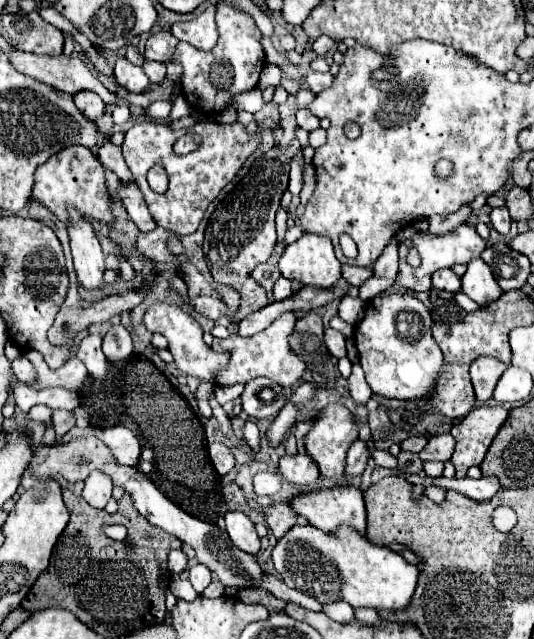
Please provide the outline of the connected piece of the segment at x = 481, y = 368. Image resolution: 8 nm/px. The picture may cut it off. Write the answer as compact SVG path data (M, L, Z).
M478 357L470 365L470 377L472 377L472 385L478 401L492 399L494 387L504 371L506 371L506 365L502 361L496 361L494 357Z

